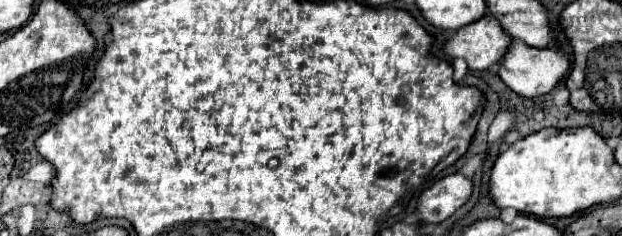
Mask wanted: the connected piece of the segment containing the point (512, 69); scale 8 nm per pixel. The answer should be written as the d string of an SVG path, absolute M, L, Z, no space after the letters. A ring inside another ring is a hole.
M515 40L511 44L509 52L505 54L503 62L501 62L499 76L513 92L517 92L525 98L535 98L535 96L549 94L559 84L559 80L569 72L569 68L571 68L571 60L569 60L569 54L565 50L559 50L559 48L531 48L527 44L523 44L521 40Z

